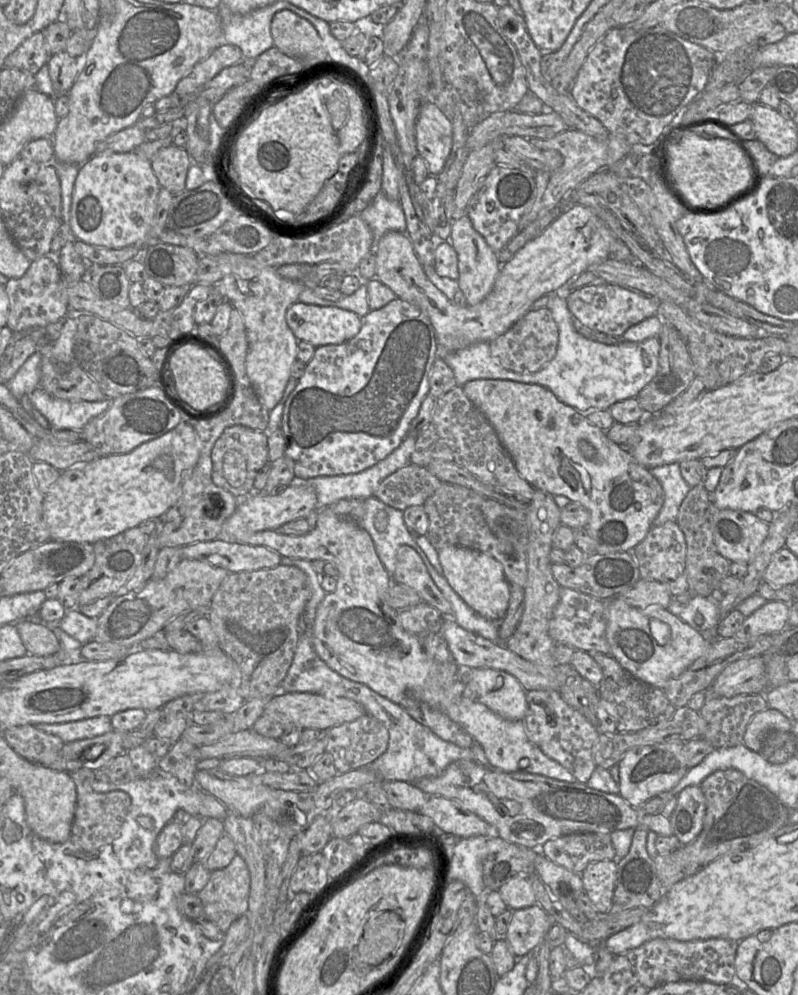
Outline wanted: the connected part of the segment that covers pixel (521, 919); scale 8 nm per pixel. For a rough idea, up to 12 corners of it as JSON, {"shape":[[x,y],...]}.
{"shape":[[538,904],[514,910],[505,939],[521,958],[553,924]]}

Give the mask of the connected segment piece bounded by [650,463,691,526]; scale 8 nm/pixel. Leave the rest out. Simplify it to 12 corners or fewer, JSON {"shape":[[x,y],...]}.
{"shape":[[679,463],[650,469],[664,491],[653,526],[677,521],[691,487]]}

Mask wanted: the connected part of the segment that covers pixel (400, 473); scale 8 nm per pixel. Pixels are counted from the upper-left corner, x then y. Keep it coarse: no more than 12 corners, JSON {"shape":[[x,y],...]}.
{"shape":[[411,462],[373,496],[403,512],[423,506],[442,484]]}

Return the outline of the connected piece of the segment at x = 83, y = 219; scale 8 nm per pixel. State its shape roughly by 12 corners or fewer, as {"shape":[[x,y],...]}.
{"shape":[[94,154],[74,182],[71,231],[108,248],[151,228],[151,160]]}

